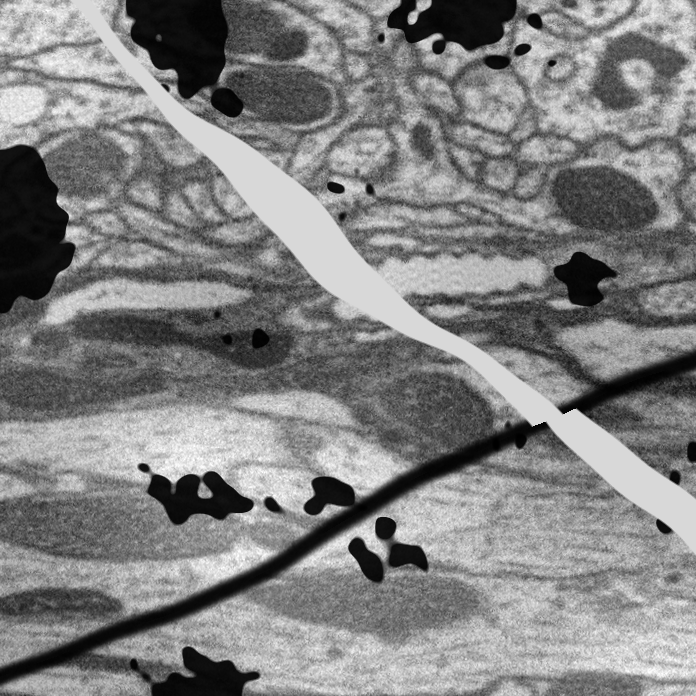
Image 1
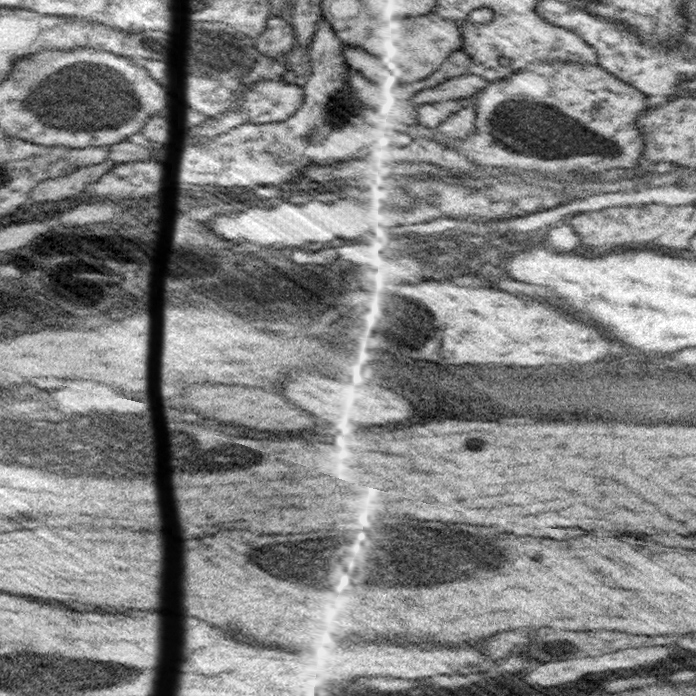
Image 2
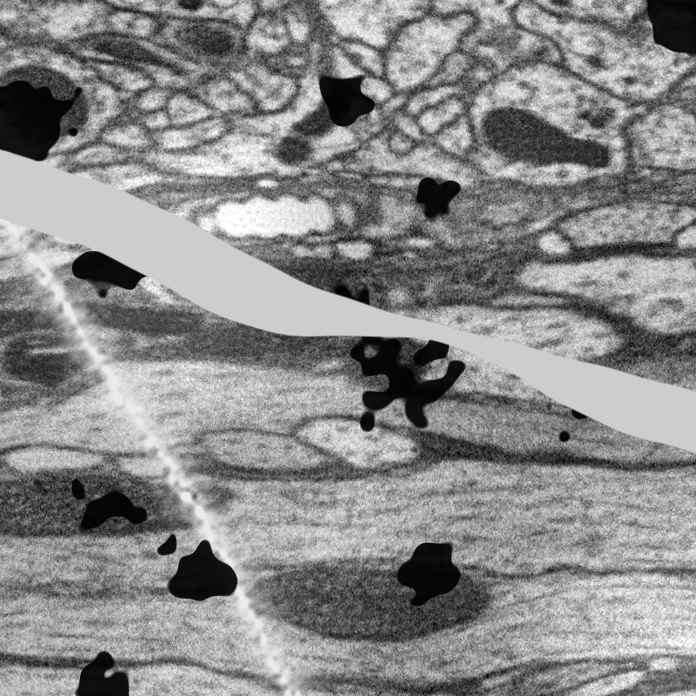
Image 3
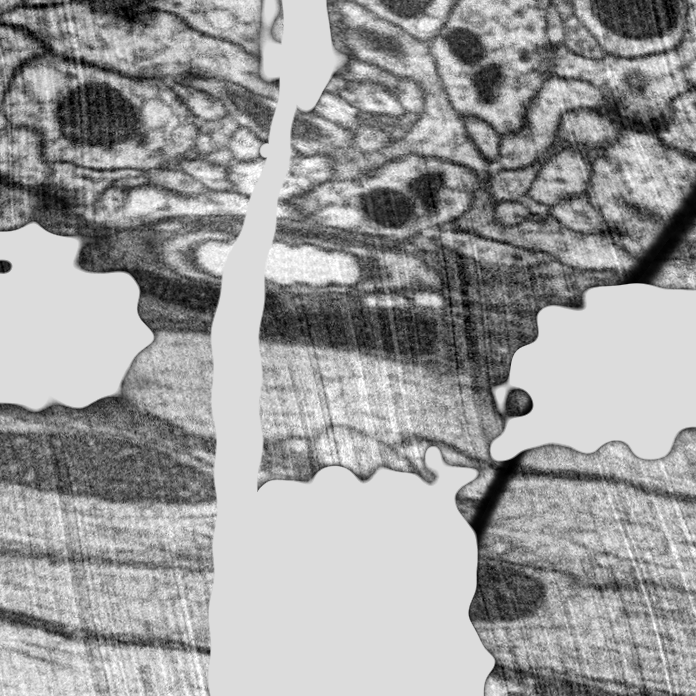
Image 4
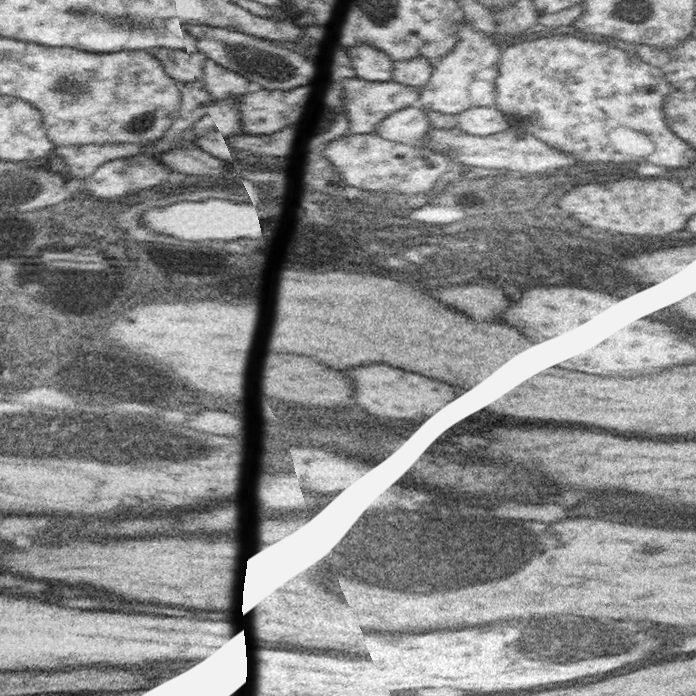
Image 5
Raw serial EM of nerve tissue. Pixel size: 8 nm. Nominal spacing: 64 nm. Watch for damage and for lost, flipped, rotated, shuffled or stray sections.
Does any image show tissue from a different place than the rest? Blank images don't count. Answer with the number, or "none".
none

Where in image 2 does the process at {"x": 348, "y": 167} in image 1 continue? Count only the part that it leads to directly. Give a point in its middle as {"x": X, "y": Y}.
{"x": 267, "y": 101}

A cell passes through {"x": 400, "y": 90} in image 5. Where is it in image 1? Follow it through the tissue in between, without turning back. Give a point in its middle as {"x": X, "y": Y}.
{"x": 541, "y": 148}

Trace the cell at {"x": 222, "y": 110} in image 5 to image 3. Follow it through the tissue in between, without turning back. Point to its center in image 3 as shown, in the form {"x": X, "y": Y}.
{"x": 135, "y": 137}

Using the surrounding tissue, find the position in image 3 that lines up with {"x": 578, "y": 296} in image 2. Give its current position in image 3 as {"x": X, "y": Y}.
{"x": 571, "y": 297}

